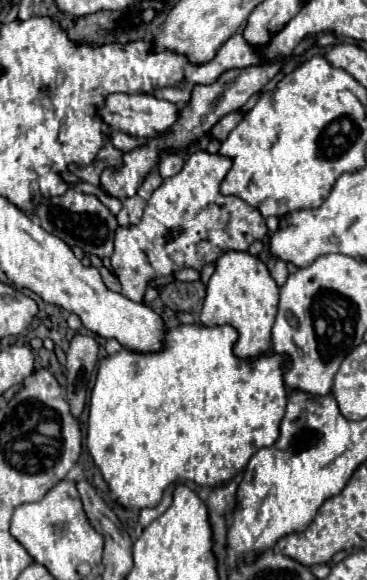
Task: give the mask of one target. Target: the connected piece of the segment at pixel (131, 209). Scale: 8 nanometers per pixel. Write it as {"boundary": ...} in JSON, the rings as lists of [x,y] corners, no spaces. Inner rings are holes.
{"boundary":[[[138,196],[124,200],[122,210],[120,210],[120,214],[118,214],[118,224],[120,224],[120,226],[138,224],[138,220],[140,220],[140,210],[142,210],[142,200],[140,200]]]}

